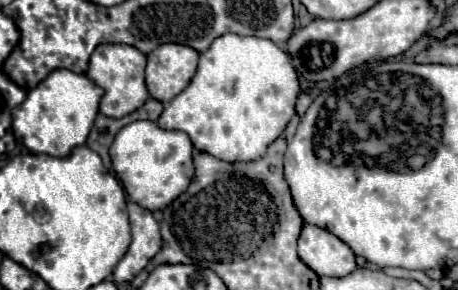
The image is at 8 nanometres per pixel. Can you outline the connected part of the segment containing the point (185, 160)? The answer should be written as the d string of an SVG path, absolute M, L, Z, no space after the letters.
M137 120L123 126L109 149L113 171L123 184L129 200L151 212L169 206L189 186L193 176L191 152L193 144L187 134L161 130L149 120Z

